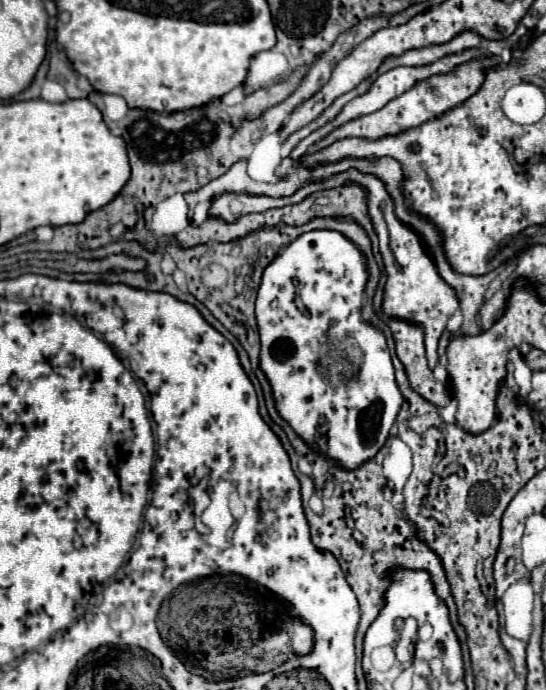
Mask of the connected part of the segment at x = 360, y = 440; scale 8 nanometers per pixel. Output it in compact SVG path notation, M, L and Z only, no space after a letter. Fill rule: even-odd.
M310 231L284 247L280 255L266 267L256 299L260 369L270 381L280 417L288 421L288 425L314 453L334 459L350 471L354 467L362 467L366 459L372 459L384 447L402 405L402 395L394 381L394 367L386 339L360 315L366 281L366 259L352 241L348 241L338 231ZM342 351L348 359L346 377L342 363L344 357L340 357L344 355ZM326 353L332 355L332 375L326 367L320 365L320 357Z

